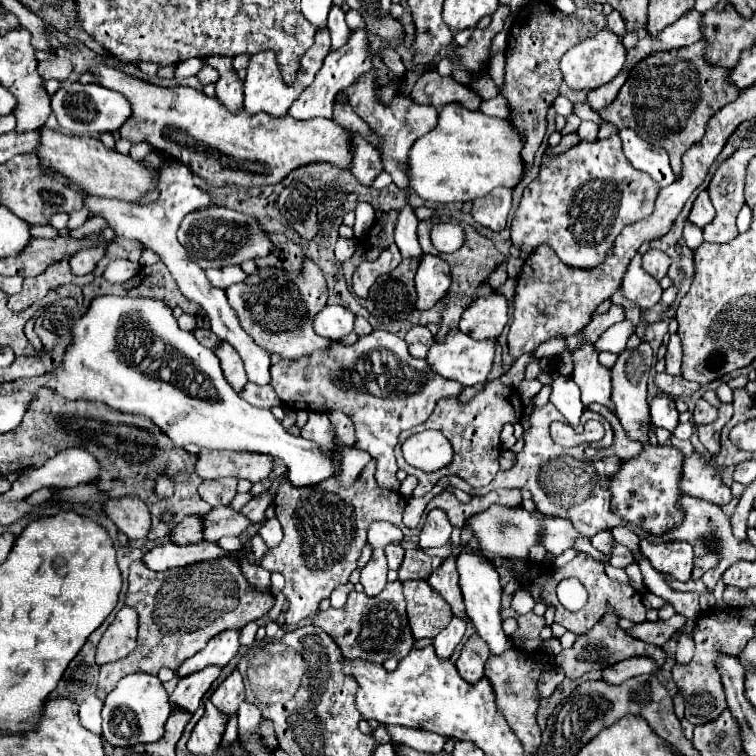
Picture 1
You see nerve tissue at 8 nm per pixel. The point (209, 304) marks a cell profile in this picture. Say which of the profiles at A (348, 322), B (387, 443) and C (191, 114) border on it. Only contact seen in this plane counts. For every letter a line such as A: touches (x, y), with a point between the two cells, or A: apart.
A: apart
B: touches (270, 373)
C: touches (186, 166)

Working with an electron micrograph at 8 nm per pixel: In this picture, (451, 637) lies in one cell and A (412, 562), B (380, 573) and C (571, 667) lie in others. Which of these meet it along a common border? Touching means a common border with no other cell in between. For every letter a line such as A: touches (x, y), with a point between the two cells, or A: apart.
A: apart
B: apart
C: apart

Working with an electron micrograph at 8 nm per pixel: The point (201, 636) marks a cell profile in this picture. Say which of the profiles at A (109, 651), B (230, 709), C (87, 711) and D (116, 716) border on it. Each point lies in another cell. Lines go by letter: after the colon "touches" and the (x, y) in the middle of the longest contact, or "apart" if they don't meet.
A: touches (136, 636)
B: apart
C: touches (97, 697)
D: touches (127, 675)

